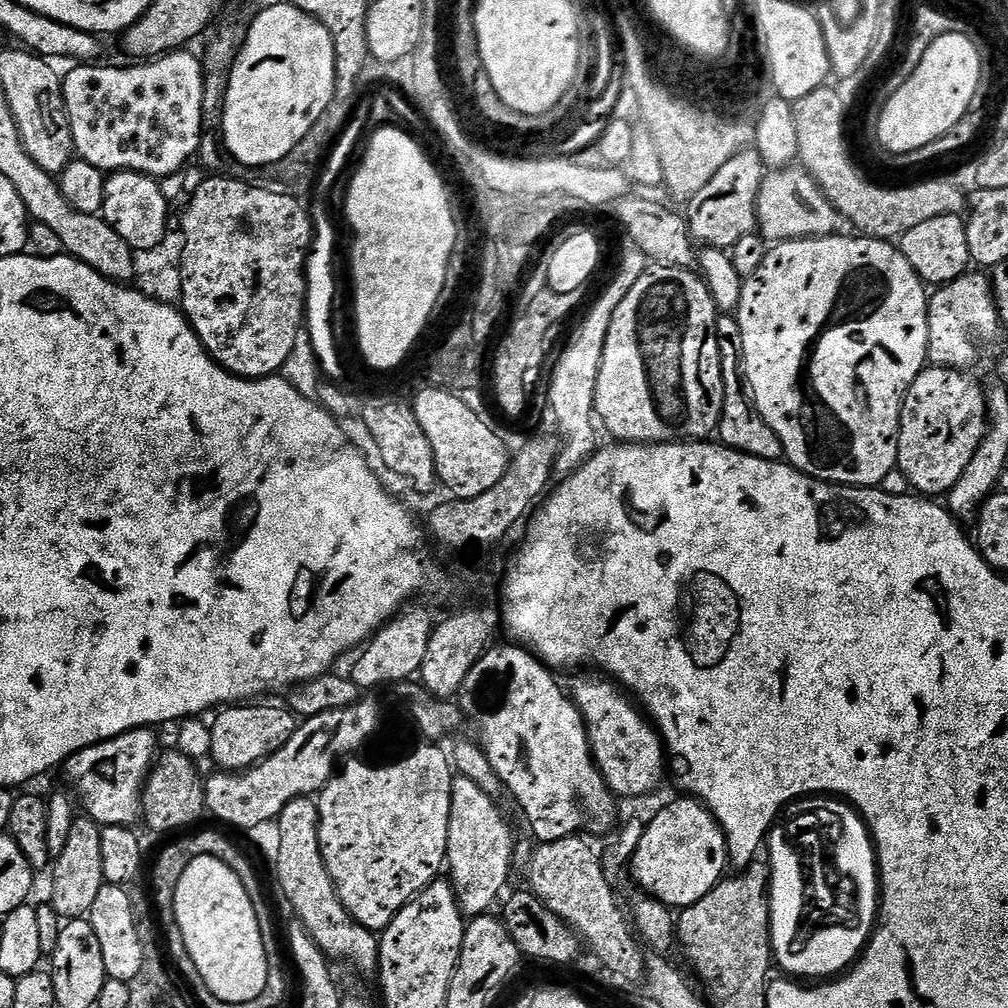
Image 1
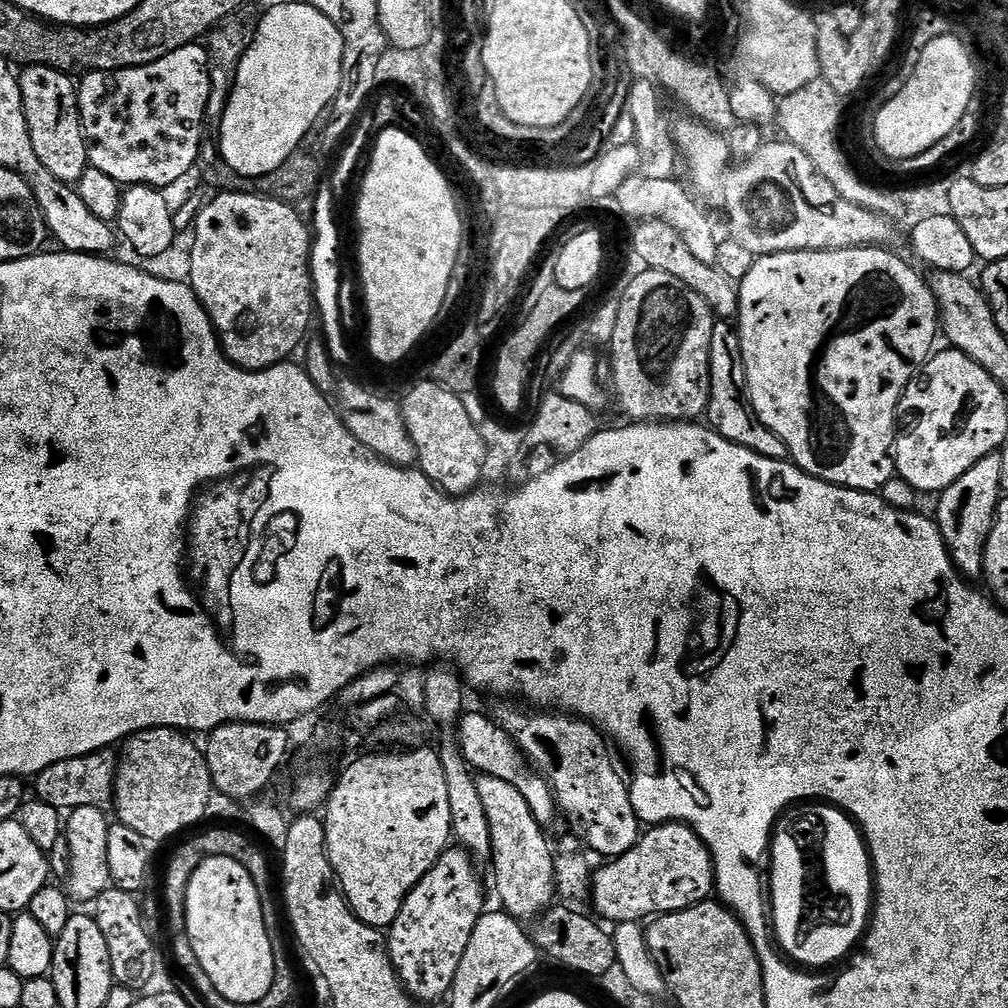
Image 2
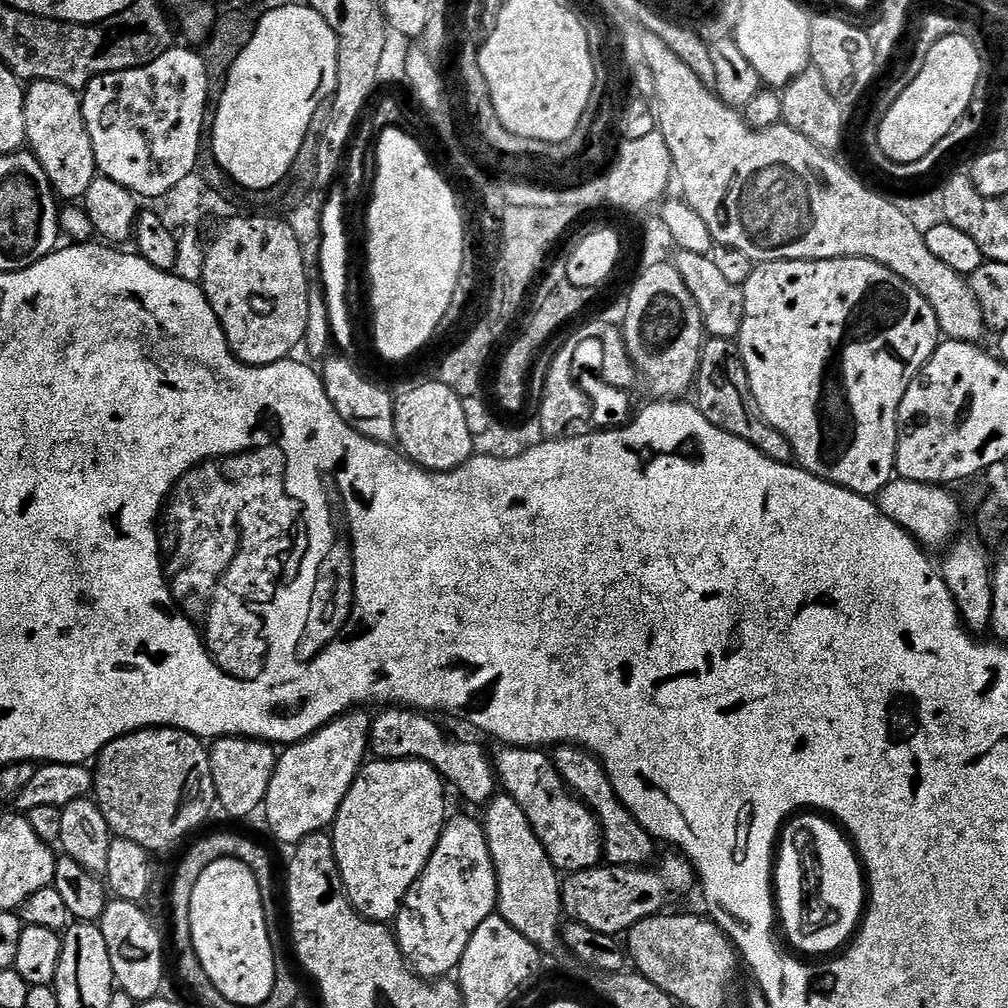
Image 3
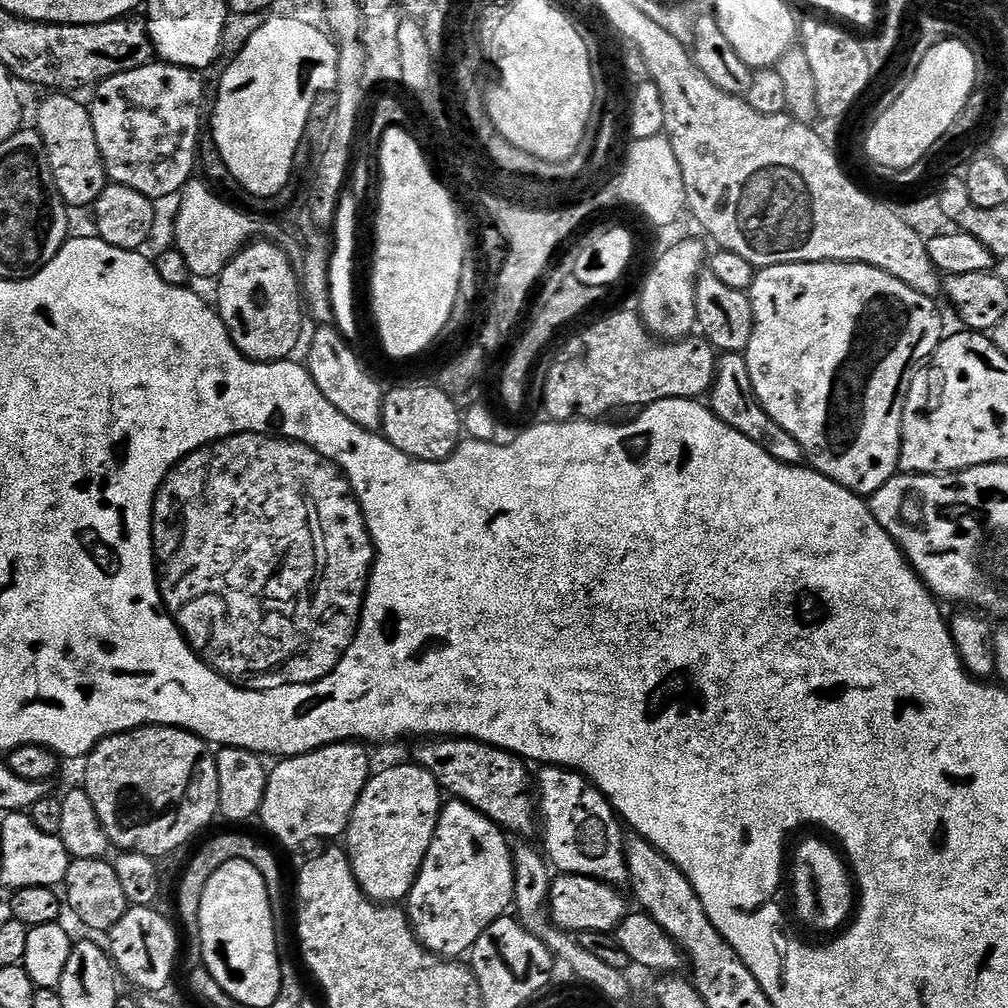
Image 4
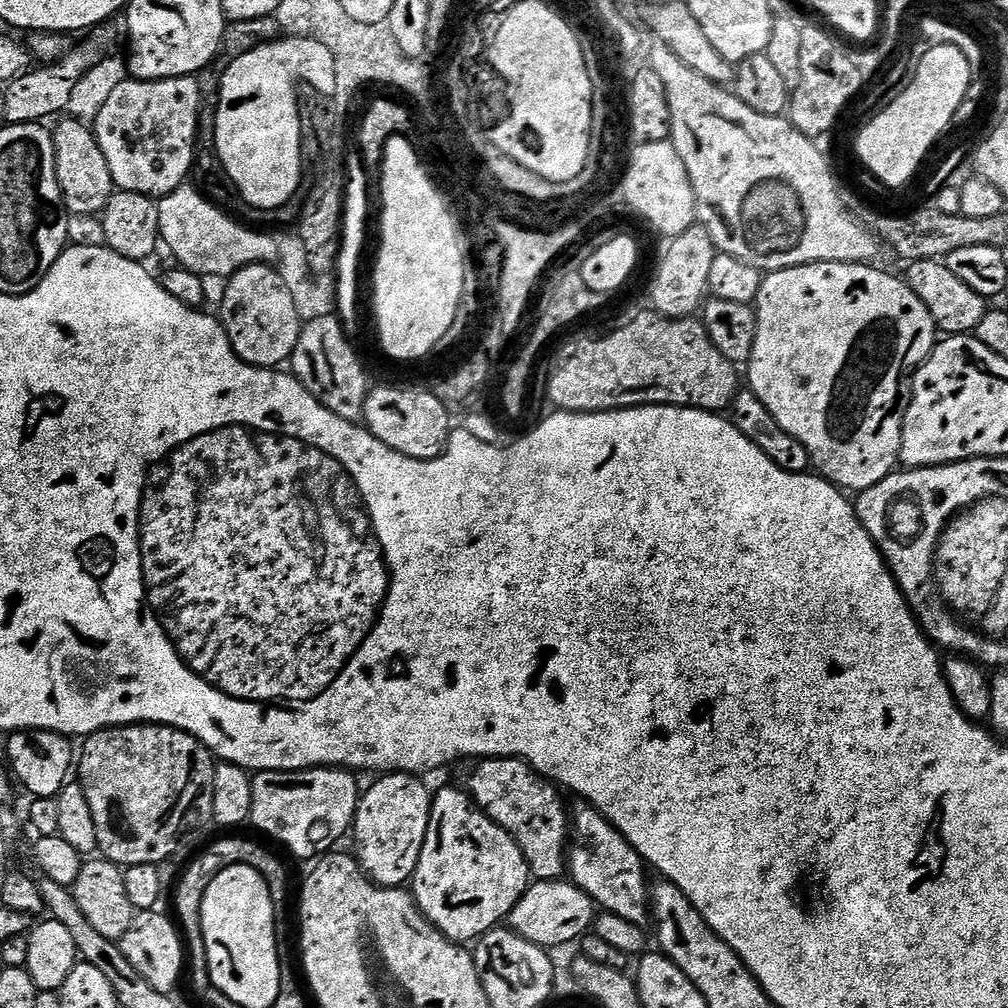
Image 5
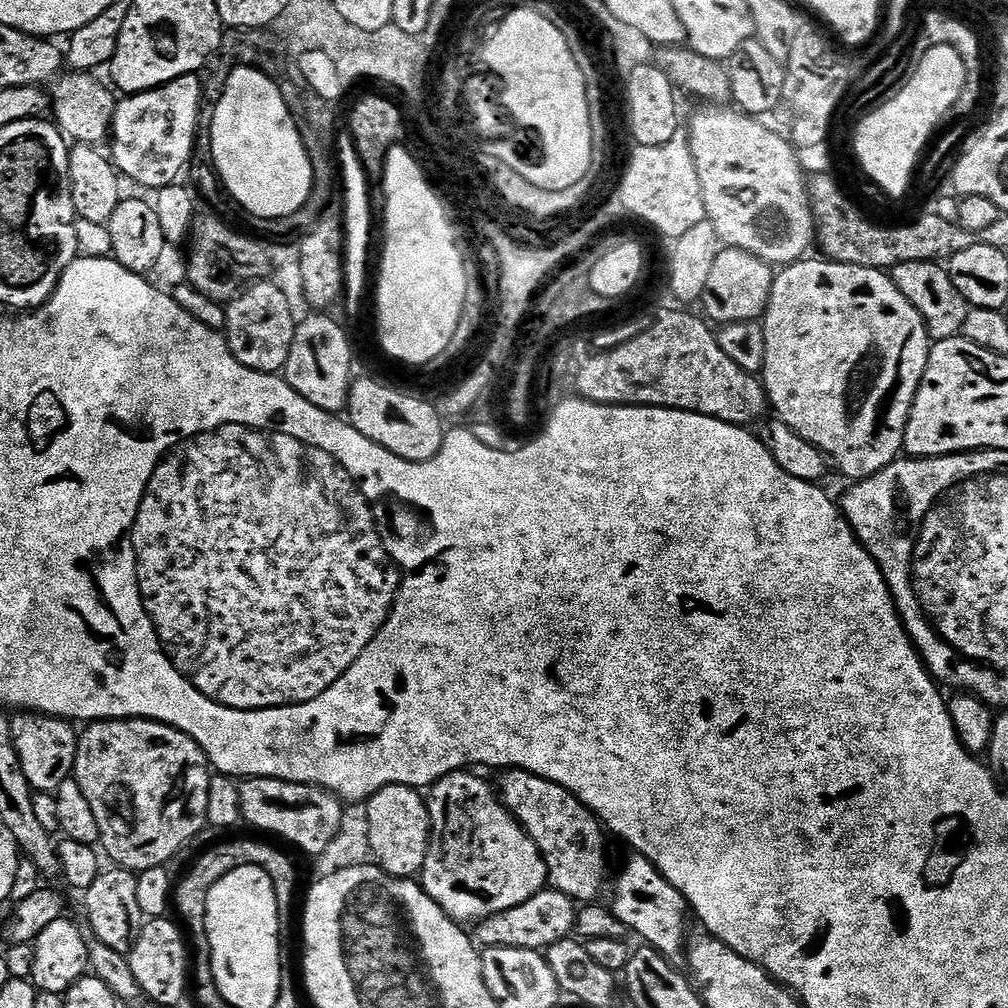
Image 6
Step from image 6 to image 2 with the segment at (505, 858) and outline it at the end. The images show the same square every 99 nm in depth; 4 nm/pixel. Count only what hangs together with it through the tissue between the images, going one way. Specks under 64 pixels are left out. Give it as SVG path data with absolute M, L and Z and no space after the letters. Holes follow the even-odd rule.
M459 846L445 848L438 862L410 890L404 900L398 918L386 932L388 957L396 967L396 974L403 984L405 992L417 1002L423 1000L440 1000L449 995L454 982L454 974L458 974L458 962L462 962L462 954L466 954L466 946L470 943L470 934L474 934L474 926L478 926L480 917L486 911L484 905L484 888L480 885L480 876L476 873L477 865L471 856Z

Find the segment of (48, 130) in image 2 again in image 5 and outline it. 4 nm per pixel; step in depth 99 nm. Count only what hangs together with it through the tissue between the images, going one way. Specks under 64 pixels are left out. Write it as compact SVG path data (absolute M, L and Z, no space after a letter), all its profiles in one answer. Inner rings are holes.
M61 119L52 132L56 151L56 173L58 186L62 190L64 206L73 217L96 216L103 213L114 191L110 166L106 166L106 154L98 146L95 131L80 120Z

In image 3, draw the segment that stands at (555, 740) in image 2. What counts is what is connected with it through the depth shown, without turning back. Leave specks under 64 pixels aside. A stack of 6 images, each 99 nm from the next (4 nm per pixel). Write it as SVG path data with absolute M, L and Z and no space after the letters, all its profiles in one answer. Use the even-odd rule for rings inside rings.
M561 744L551 753L552 763L560 771L560 776L565 785L575 795L579 796L596 815L596 821L600 824L600 832L604 836L603 859L609 865L618 868L638 868L653 863L656 856L657 841L652 835L630 814L630 810L618 798L606 770L600 765L599 760L585 748L578 748L575 744Z

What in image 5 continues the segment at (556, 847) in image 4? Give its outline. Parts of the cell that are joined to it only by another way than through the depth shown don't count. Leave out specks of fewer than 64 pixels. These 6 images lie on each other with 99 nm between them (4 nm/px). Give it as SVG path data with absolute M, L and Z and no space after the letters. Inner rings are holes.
M587 802L577 805L570 812L570 847L566 853L566 868L572 883L603 911L618 914L618 918L626 918L626 922L647 925L650 920L650 872L644 859L597 808Z

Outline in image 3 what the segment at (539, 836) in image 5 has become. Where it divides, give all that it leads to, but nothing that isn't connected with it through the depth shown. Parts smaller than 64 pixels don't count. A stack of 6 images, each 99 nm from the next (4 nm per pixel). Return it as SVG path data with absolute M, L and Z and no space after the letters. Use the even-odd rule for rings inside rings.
M388 706L377 711L372 716L372 726L368 729L368 743L373 757L382 760L421 760L426 762L440 775L441 780L449 789L457 788L460 796L468 804L487 805L498 792L498 777L494 767L494 760L491 755L484 753L484 748L480 744L471 744L468 740L455 740L452 736L447 736L438 725L435 724L431 715L423 711L409 708L407 706Z

